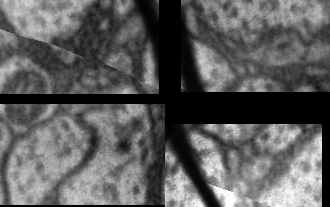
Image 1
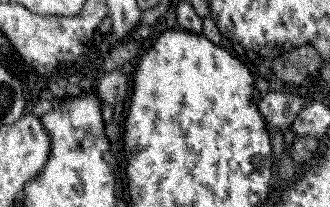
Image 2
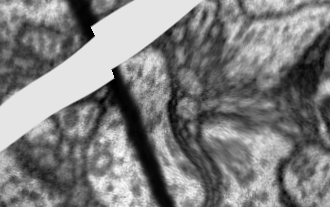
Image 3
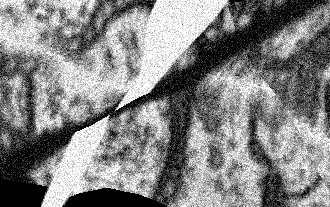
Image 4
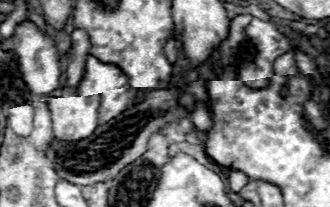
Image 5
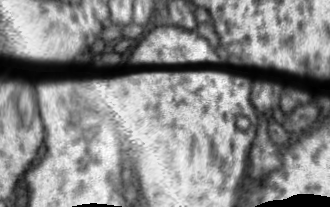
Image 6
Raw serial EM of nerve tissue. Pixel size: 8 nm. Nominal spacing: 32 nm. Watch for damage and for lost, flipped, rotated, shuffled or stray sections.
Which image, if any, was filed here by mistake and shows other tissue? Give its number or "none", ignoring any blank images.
5

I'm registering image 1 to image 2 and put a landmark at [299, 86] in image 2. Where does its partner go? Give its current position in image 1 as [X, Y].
[281, 71]

